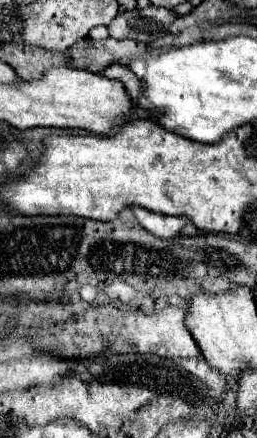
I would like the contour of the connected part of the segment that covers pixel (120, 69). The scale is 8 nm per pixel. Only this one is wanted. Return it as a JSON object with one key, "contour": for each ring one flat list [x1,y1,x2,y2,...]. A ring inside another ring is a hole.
{"contour":[[111,64,101,74,107,76,107,78,111,78,111,80,121,80,125,84,125,90,133,98,133,102,137,102,139,92,141,92,141,82,137,82,137,76,125,64]]}

